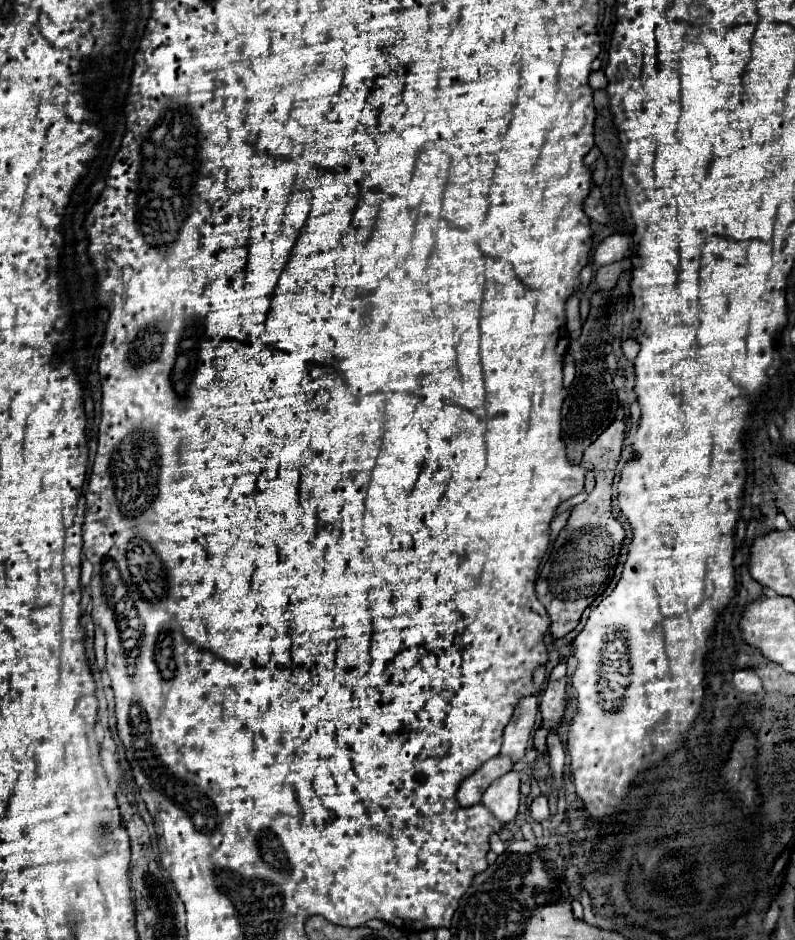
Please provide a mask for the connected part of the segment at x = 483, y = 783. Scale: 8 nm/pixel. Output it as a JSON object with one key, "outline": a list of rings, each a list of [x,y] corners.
{"outline":[[[497,755],[497,757],[489,759],[487,763],[483,763],[473,775],[469,775],[469,777],[461,783],[461,787],[459,787],[459,791],[457,791],[457,801],[459,801],[459,805],[471,807],[471,805],[479,803],[481,797],[483,797],[483,791],[485,791],[495,779],[499,779],[499,777],[505,775],[505,773],[509,773],[509,771],[513,769],[513,765],[515,765],[515,761],[507,759],[505,755]]]}

